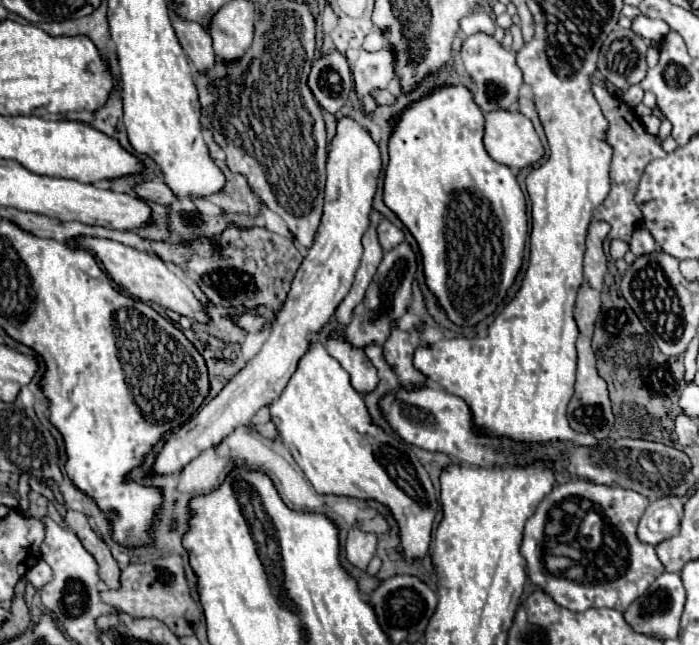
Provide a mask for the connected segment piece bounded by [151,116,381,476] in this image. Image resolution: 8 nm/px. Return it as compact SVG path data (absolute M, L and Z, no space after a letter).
M341 116L329 148L325 210L321 226L315 236L315 244L307 250L307 256L293 278L291 290L271 326L269 338L265 340L259 354L253 356L247 362L247 366L239 370L211 402L203 404L189 422L185 422L181 428L169 434L161 452L155 456L151 470L153 474L165 476L179 472L203 450L223 442L239 426L249 426L251 418L259 412L261 406L269 406L281 396L299 360L309 350L311 336L323 330L323 326L331 320L339 302L347 296L353 284L353 276L359 268L359 260L363 254L361 236L369 226L369 212L379 174L381 174L379 146L373 142L369 132L357 120Z

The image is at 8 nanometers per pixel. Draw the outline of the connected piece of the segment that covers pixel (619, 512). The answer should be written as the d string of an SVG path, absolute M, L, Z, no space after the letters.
M569 480L555 486L525 524L521 556L527 562L529 580L547 592L559 606L571 612L585 612L589 608L613 608L623 612L623 608L641 596L663 572L663 564L655 556L655 548L639 544L635 534L647 504L649 500L637 492L615 486L599 486L587 480Z

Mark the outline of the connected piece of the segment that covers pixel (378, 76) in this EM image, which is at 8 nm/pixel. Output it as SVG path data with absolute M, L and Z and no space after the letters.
M385 44L377 52L367 52L367 50L359 52L353 64L353 76L355 76L359 102L365 106L369 114L377 106L377 102L371 98L371 90L387 88L387 84L395 76L395 62L397 62L397 54L391 44Z

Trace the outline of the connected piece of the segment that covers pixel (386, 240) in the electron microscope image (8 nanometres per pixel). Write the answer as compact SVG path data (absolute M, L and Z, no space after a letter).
M381 220L377 226L377 234L379 234L379 242L383 246L383 252L395 248L395 244L401 244L405 240L405 234L401 228L397 228L391 220Z

